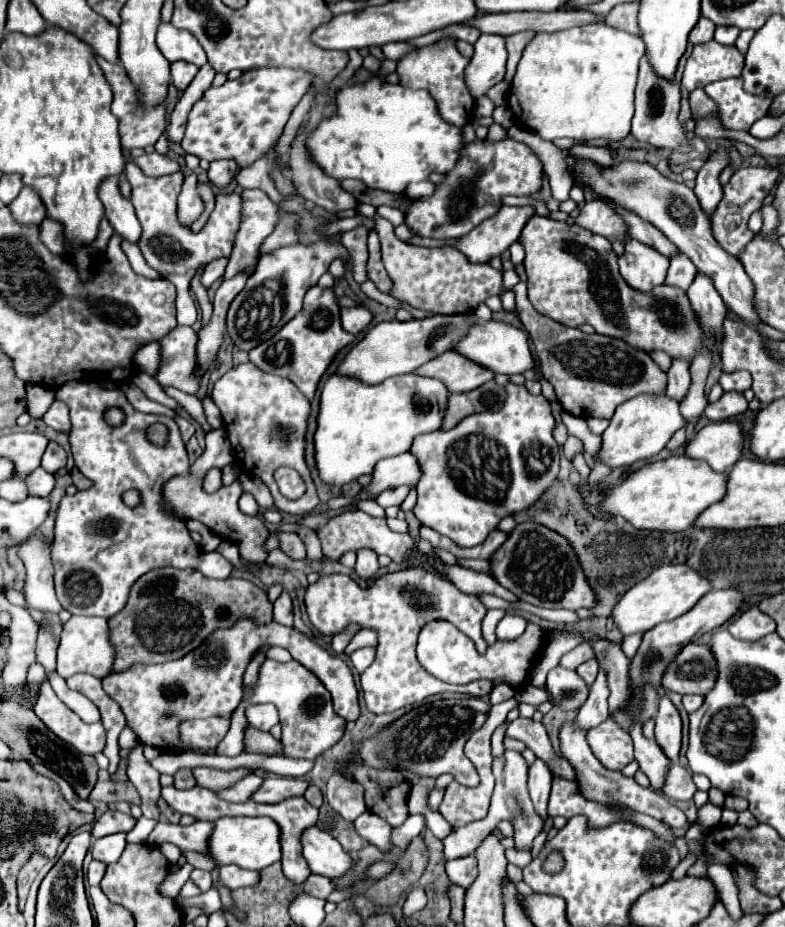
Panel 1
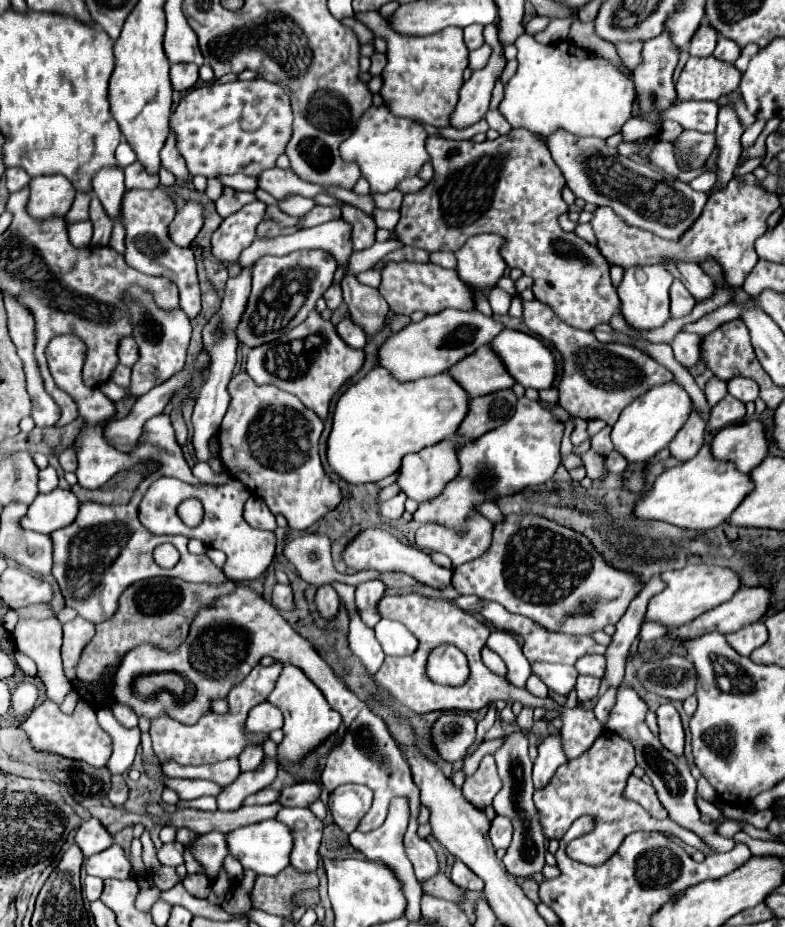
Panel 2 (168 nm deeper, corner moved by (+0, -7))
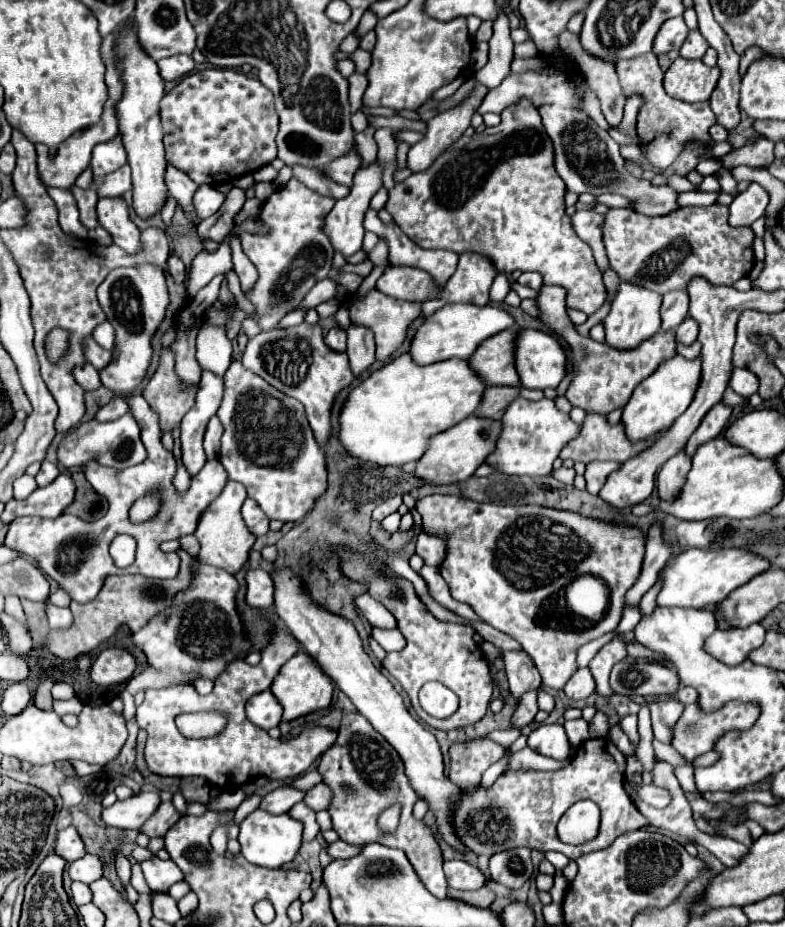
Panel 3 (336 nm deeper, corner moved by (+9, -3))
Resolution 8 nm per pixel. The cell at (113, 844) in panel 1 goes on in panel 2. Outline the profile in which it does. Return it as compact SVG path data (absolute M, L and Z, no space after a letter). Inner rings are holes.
M114 844L110 848L86 858L84 868L90 876L98 876L102 880L108 880L108 878L120 878L120 880L134 878L134 872L130 868L126 852L118 844Z

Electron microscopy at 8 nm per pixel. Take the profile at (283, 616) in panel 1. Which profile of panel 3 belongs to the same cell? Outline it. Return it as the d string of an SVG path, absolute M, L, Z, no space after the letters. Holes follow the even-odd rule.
M255 568L255 570L247 570L247 594L245 594L245 602L251 608L271 608L273 606L273 580L271 574Z

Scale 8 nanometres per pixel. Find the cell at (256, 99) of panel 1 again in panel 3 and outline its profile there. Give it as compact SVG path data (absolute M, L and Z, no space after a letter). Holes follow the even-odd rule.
M207 68L187 74L173 90L161 98L161 124L167 162L185 172L193 182L221 186L245 174L251 174L277 158L275 136L279 116L273 106L273 94L257 80L233 68Z

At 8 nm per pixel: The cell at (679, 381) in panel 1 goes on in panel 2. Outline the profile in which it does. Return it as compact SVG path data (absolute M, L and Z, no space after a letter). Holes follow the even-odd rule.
M678 332L672 342L674 358L684 366L692 368L698 364L698 334L690 332Z

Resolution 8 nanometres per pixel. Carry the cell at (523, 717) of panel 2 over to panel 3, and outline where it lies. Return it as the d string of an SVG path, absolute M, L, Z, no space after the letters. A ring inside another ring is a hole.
M507 650L503 654L503 660L505 660L507 680L509 680L509 690L511 690L515 700L523 692L541 686L539 670L535 668L535 664L533 664L533 660L529 658L527 652L523 652L523 650Z

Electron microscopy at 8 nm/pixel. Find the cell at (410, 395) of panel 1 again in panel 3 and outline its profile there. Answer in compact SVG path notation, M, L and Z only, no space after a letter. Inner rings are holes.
M403 354L349 392L339 416L341 444L351 456L379 466L419 460L435 434L449 430L479 408L485 388L487 384L469 366L469 360L449 358L419 366L411 354Z

